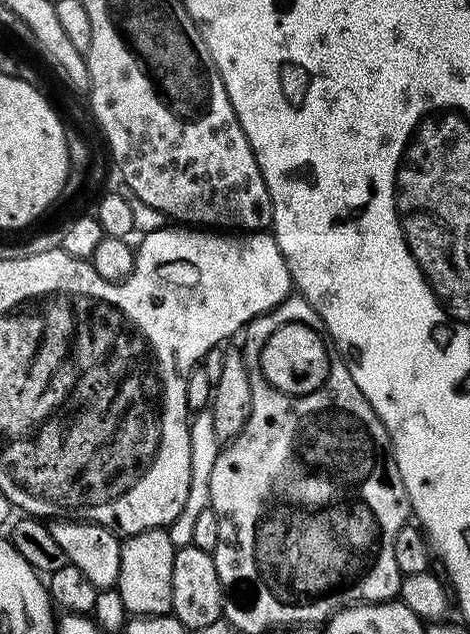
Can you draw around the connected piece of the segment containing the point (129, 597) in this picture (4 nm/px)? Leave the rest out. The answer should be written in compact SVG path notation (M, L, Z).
M168 529L144 530L128 535L121 544L119 580L115 592L133 616L168 614L171 604L171 564L175 564L175 547Z

